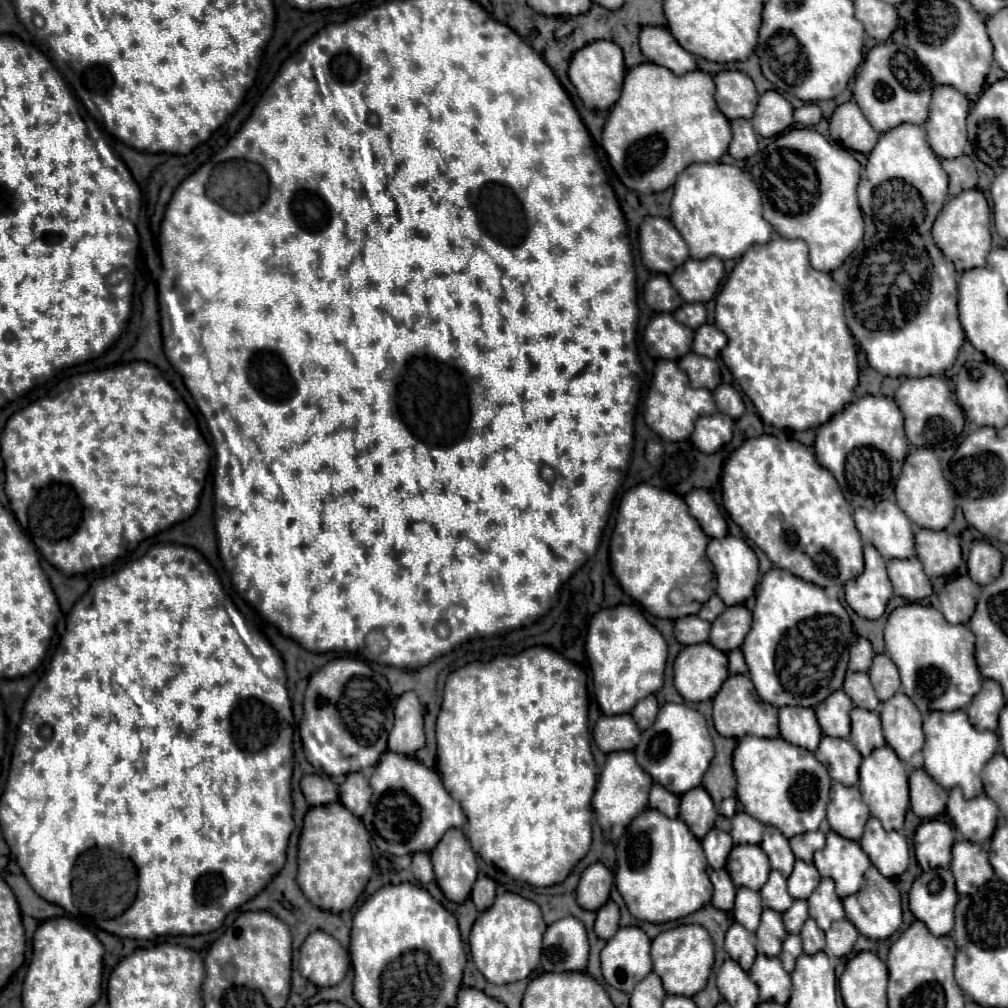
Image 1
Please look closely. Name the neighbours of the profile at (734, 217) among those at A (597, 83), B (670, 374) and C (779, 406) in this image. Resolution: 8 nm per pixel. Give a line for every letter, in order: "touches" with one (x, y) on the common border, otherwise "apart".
A: apart
B: apart
C: touches (756, 243)

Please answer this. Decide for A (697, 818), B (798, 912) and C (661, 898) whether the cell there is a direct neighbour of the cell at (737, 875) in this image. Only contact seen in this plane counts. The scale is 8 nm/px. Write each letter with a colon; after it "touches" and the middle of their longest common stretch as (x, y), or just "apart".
A: apart
B: apart
C: apart

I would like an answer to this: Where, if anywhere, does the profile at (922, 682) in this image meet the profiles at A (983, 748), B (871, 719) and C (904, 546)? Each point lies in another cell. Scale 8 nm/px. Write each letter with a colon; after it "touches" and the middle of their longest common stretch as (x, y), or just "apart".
A: touches (945, 710)
B: apart
C: apart

